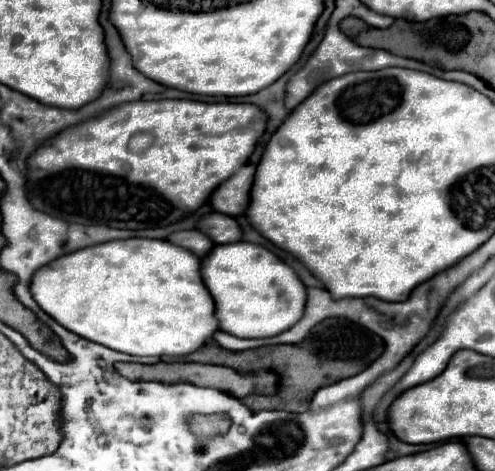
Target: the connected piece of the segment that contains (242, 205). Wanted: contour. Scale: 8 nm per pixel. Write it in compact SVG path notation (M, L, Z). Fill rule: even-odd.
M245 164L231 178L221 182L215 188L215 192L209 196L209 204L211 206L235 206L235 208L213 208L213 210L227 214L227 216L243 214L249 206L249 190L253 184L253 176L255 176L255 166Z

